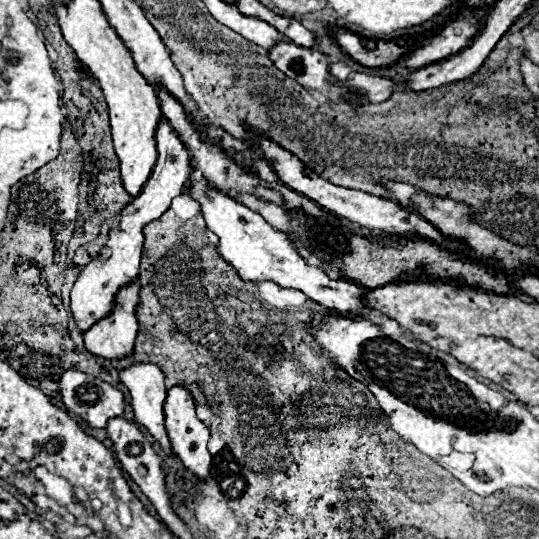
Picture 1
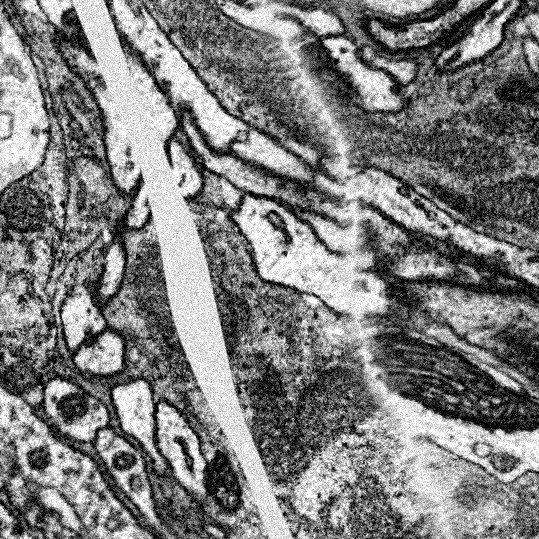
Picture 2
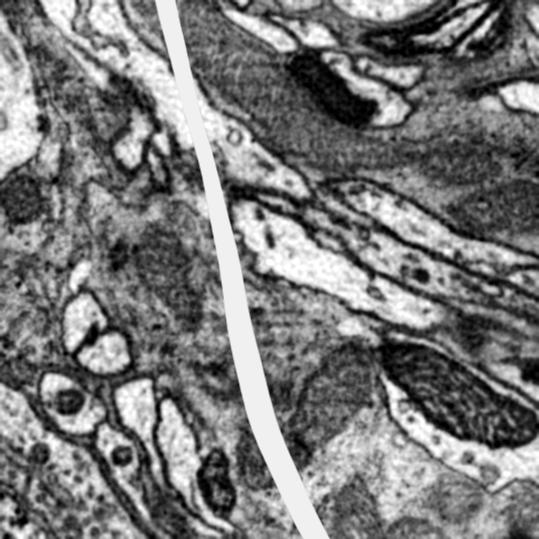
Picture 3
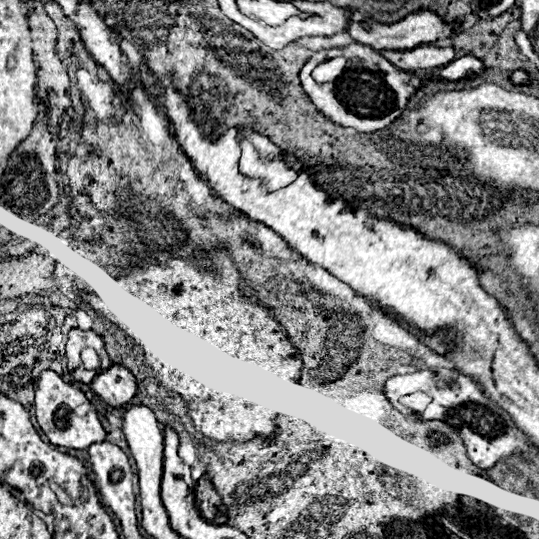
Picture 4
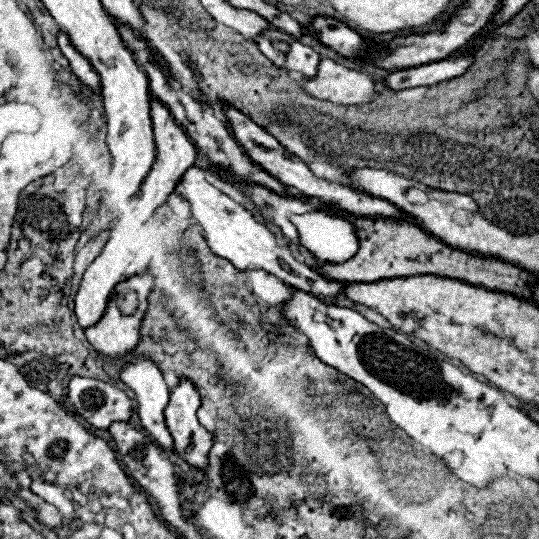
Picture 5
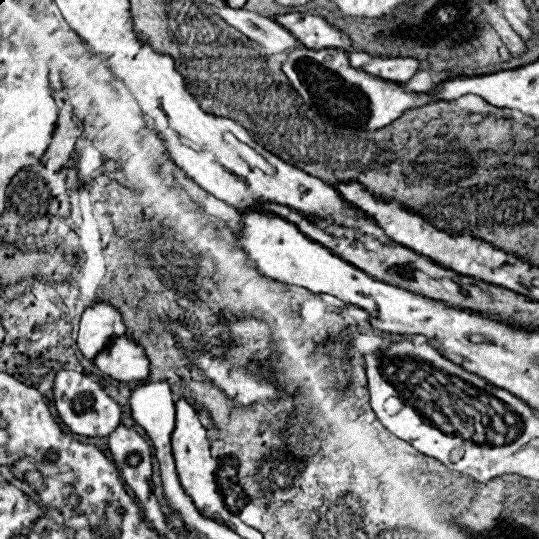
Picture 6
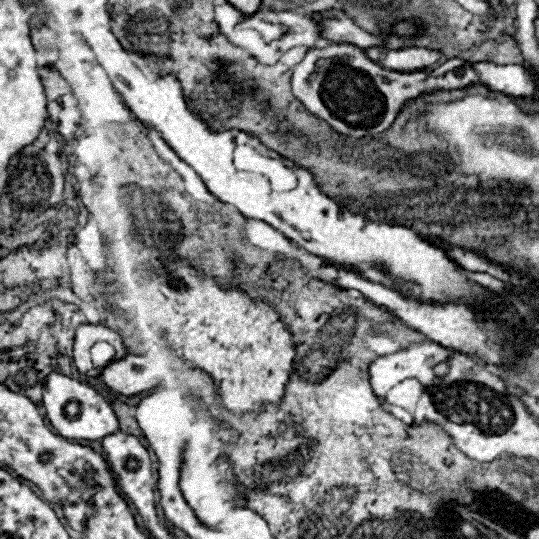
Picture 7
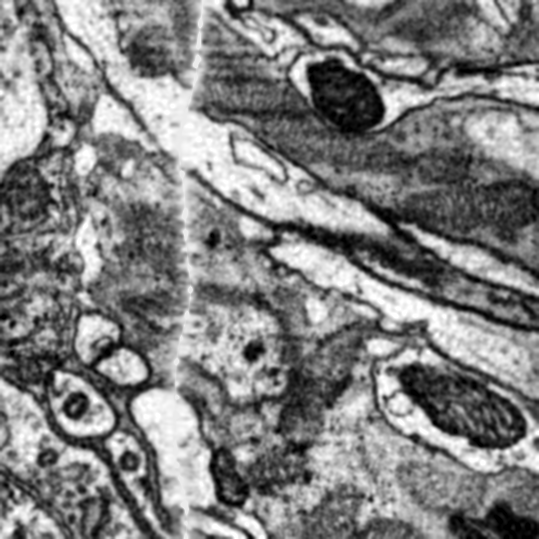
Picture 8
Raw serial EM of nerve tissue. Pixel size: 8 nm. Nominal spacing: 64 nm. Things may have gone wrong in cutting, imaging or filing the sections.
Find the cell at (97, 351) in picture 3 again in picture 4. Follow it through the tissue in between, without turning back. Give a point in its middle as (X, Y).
(117, 385)

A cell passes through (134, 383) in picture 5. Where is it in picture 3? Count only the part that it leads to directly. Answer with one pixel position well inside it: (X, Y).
(135, 399)

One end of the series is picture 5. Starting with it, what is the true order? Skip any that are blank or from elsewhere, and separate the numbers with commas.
5, 1, 2, 3, 6, 8, 7, 4

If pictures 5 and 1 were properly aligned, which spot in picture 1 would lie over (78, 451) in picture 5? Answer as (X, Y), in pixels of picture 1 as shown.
(74, 446)

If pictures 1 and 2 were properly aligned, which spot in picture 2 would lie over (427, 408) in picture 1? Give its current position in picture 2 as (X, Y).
(439, 397)

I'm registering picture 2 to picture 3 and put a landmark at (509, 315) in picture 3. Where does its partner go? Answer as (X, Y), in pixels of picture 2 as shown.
(513, 307)

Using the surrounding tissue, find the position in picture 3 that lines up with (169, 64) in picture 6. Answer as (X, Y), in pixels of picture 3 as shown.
(164, 71)

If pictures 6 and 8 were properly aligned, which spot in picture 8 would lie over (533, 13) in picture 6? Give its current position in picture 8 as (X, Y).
(536, 12)

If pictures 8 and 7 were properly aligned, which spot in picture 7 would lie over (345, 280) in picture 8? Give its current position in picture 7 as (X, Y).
(342, 279)

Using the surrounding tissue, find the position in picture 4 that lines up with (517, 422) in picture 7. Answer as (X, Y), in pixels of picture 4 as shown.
(517, 436)

